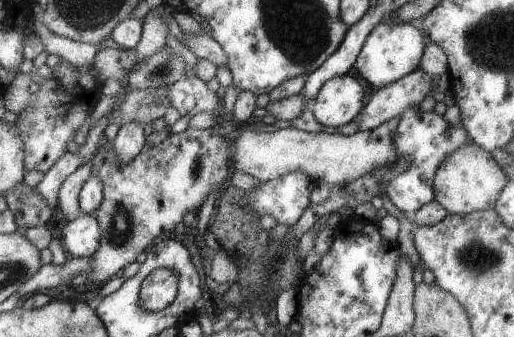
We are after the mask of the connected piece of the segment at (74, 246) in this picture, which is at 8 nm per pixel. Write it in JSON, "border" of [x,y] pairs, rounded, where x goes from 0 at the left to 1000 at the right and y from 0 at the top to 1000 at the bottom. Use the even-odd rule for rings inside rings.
{"border":[[[158,635],[150,650],[128,653],[115,682],[115,715],[126,757],[177,763],[195,730],[196,680],[187,647]]]}

